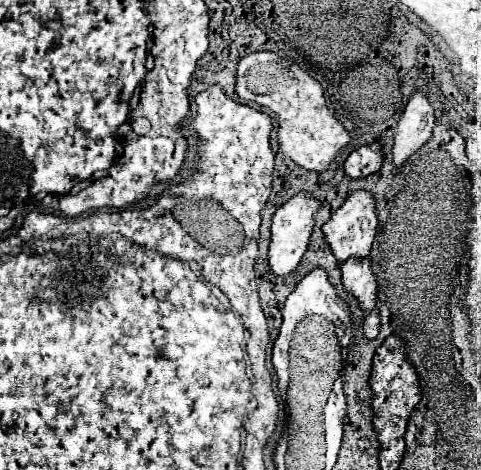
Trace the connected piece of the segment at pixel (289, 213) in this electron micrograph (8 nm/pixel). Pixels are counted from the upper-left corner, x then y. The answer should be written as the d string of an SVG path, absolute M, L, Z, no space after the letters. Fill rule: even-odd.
M297 194L291 200L287 200L281 208L277 208L277 212L273 214L273 224L271 224L271 242L269 242L269 268L277 274L277 276L289 276L299 260L303 258L309 238L311 238L311 230L315 226L313 214L319 208L319 200L307 196L307 194Z

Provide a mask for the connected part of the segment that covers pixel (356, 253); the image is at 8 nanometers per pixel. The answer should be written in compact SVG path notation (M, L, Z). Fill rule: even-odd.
M357 190L353 192L343 206L333 212L333 216L329 218L327 224L323 224L323 238L329 244L331 252L337 258L337 264L341 266L347 258L365 258L371 250L371 242L375 238L375 230L377 230L377 216L375 216L375 200L371 198L371 194L367 194L365 190Z

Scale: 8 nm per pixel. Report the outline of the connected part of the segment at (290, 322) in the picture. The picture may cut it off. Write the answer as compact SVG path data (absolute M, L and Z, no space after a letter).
M315 268L313 272L309 272L293 290L293 294L287 298L285 306L283 306L283 322L279 326L279 336L273 344L273 368L277 372L277 388L281 398L285 398L287 392L287 350L291 350L291 334L295 334L295 326L299 326L299 322L303 322L303 318L307 318L307 314L327 314L327 318L331 318L331 322L335 322L335 318L351 318L349 314L349 306L337 298L335 288L329 284L327 280L327 272L321 268Z

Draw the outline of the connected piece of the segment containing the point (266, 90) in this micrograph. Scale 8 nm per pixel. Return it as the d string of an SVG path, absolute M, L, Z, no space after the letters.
M251 52L243 56L235 70L235 92L241 100L261 104L277 116L279 150L305 170L327 170L335 154L349 142L349 134L325 104L321 84L299 66L287 64L275 52Z

